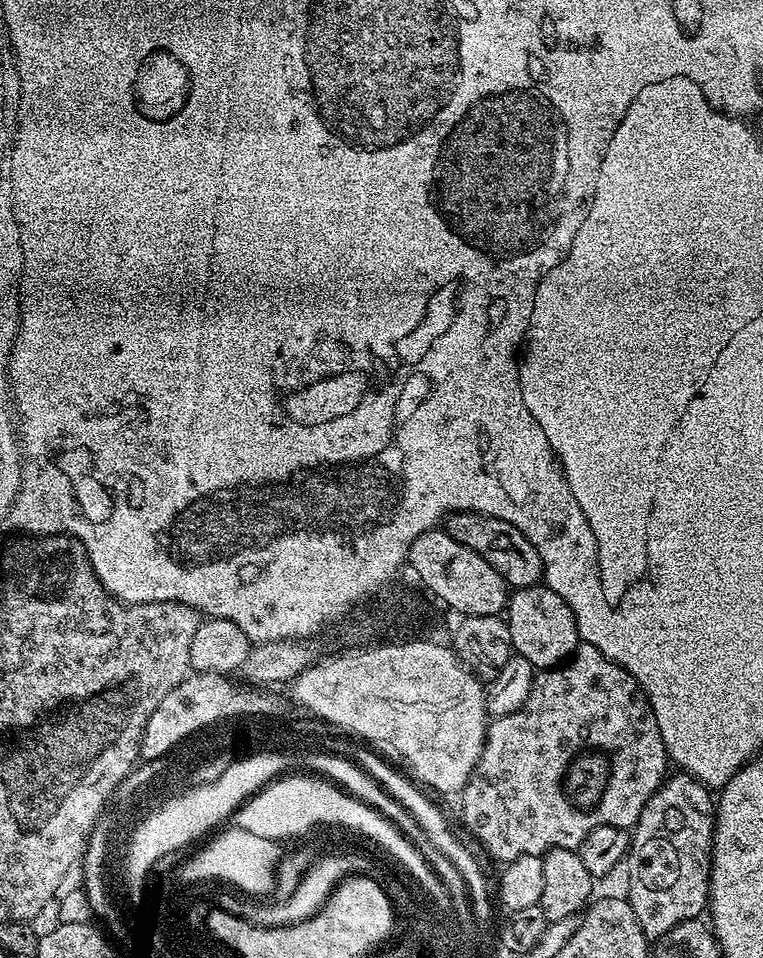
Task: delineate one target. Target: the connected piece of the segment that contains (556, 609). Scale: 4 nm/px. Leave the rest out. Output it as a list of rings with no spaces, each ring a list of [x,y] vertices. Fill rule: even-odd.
[[[540,582],[529,588],[517,588],[509,595],[506,623],[510,630],[513,653],[526,658],[526,662],[530,662],[536,670],[554,668],[567,660],[576,651],[580,640],[570,606],[566,606],[566,602],[562,602],[562,598],[554,594],[552,588]]]

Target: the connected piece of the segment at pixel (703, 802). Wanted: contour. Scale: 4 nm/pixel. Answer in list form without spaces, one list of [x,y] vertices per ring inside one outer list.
[[[680,770],[675,773],[677,776],[669,775],[659,790],[653,794],[646,802],[642,814],[637,818],[634,827],[630,832],[630,847],[626,857],[626,868],[628,864],[628,893],[626,899],[628,905],[634,910],[634,914],[641,918],[647,916],[660,916],[664,926],[681,924],[687,920],[697,919],[701,915],[700,911],[708,908],[708,880],[712,876],[712,830],[714,827],[714,796],[709,789],[705,788],[700,781]]]

